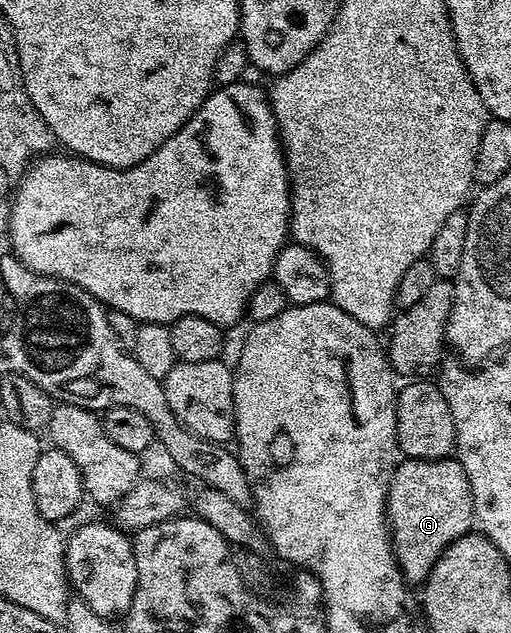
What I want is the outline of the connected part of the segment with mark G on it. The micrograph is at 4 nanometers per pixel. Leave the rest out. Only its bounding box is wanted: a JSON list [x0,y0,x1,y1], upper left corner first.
[387,457,476,584]

